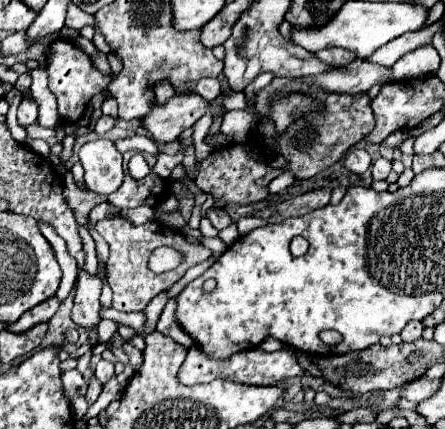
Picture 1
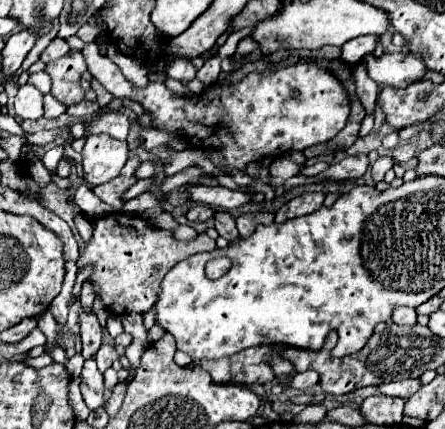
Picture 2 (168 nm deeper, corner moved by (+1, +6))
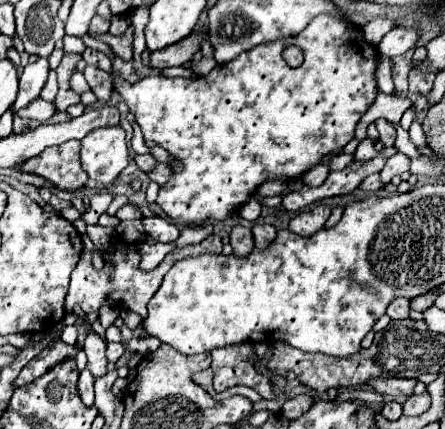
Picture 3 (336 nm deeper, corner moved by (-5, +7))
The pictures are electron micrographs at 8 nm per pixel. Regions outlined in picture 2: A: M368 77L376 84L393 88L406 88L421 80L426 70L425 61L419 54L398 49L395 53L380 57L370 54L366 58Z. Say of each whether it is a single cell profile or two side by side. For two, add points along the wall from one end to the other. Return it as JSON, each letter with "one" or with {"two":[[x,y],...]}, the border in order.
{"A":"one"}

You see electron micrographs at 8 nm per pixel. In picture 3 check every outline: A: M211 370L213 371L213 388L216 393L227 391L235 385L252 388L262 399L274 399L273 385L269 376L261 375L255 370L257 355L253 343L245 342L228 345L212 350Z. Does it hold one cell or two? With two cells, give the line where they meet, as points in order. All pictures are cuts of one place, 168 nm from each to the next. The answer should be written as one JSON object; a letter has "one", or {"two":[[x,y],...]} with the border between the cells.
{"A":"one"}

